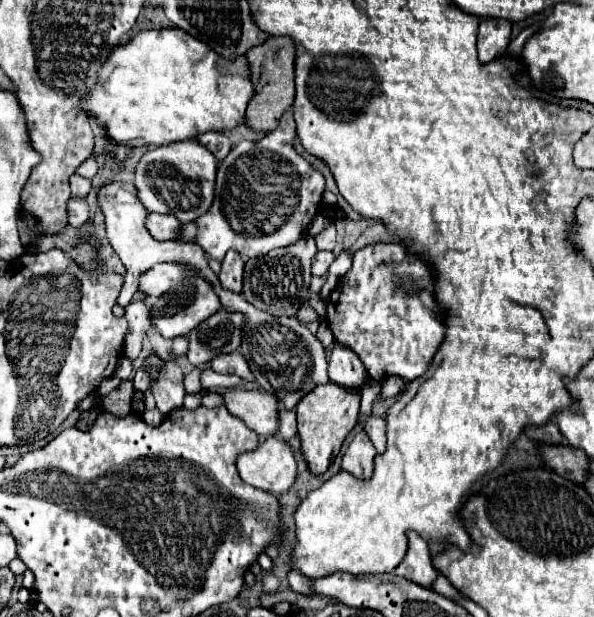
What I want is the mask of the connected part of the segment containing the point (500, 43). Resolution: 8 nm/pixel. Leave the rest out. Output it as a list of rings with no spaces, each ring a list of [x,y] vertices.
[[[487,18],[481,20],[479,26],[479,40],[477,40],[477,50],[479,50],[479,60],[481,62],[491,62],[499,58],[511,40],[511,22],[499,20],[499,18]]]

